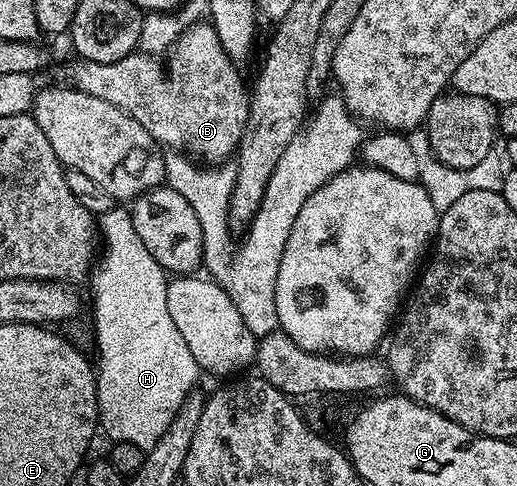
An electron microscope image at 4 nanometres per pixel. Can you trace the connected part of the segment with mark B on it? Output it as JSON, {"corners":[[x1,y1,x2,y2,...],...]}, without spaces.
{"corners":[[197,22,187,28,176,39,166,59,168,72,156,61,159,59,155,55,139,50,118,62,105,64,72,58,64,68,63,83,82,94,102,98,110,102,110,106,118,106,118,110,130,114,130,118,134,118,134,122,138,122,138,126,142,126,142,130,146,130,146,134,150,134,150,138,154,138,157,144,173,153,187,154,208,166,219,166,231,161,240,146,248,121,250,100,246,95,246,84,244,88,244,80,236,69,239,67,228,57,226,50,222,50,222,42,218,40,218,34,212,29,211,23]]}

